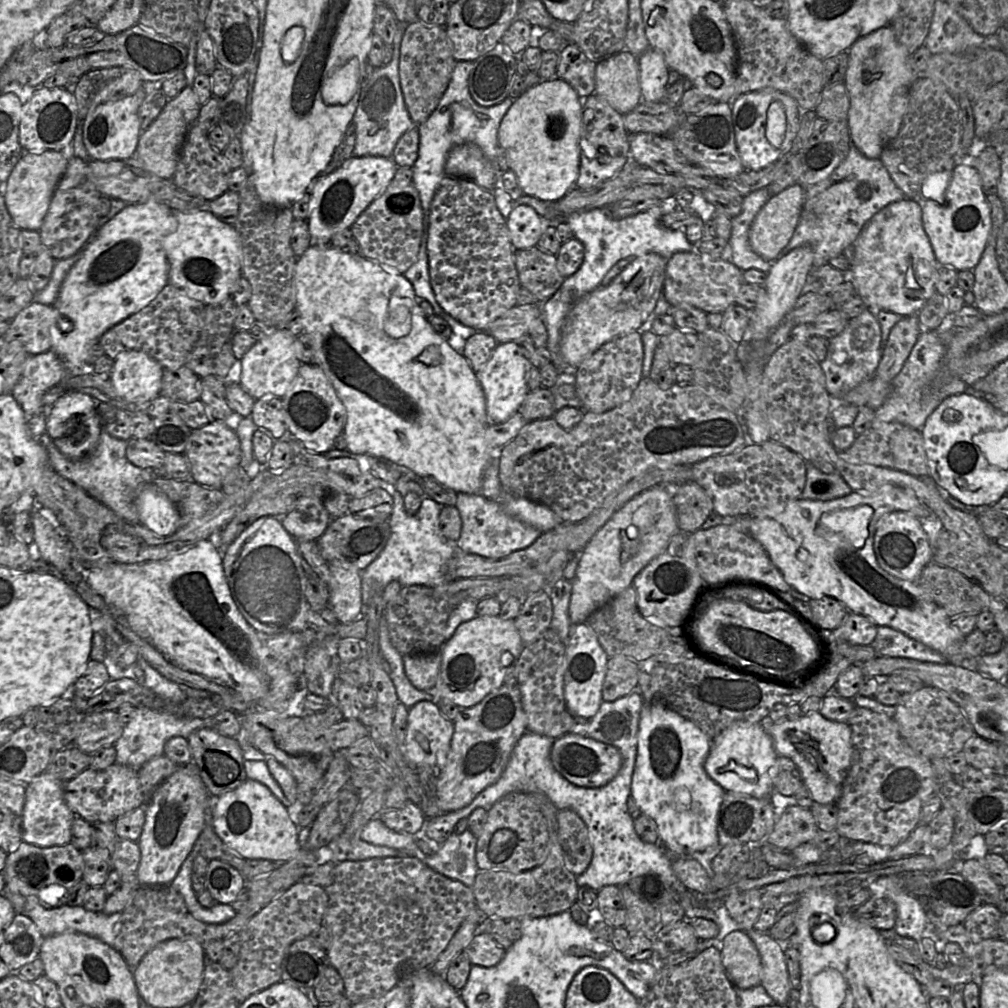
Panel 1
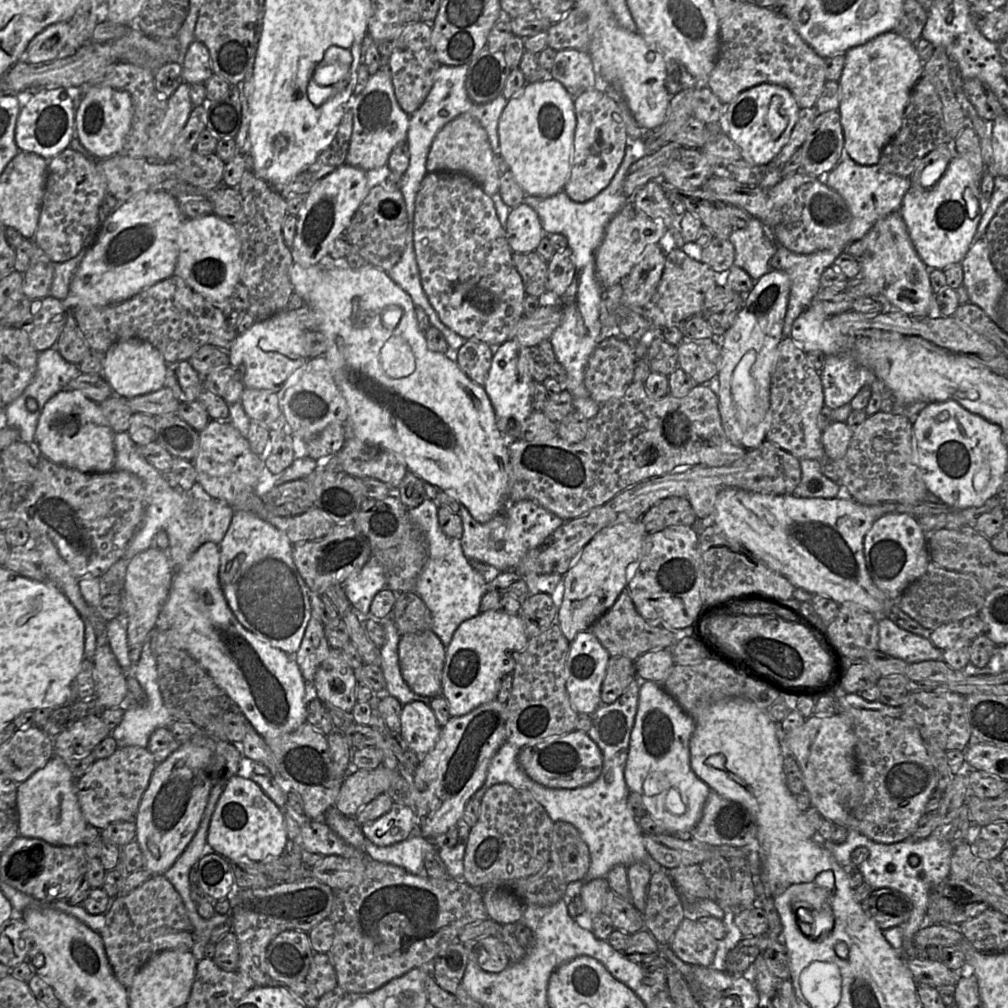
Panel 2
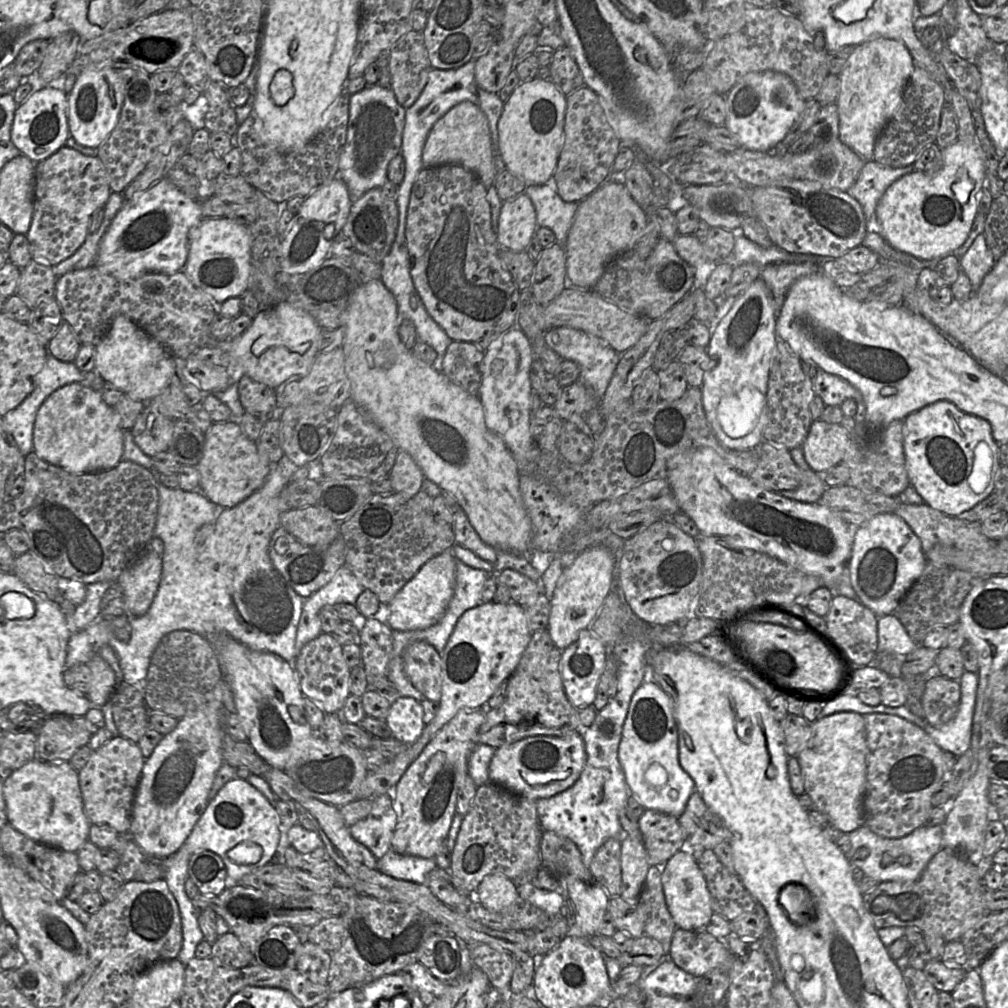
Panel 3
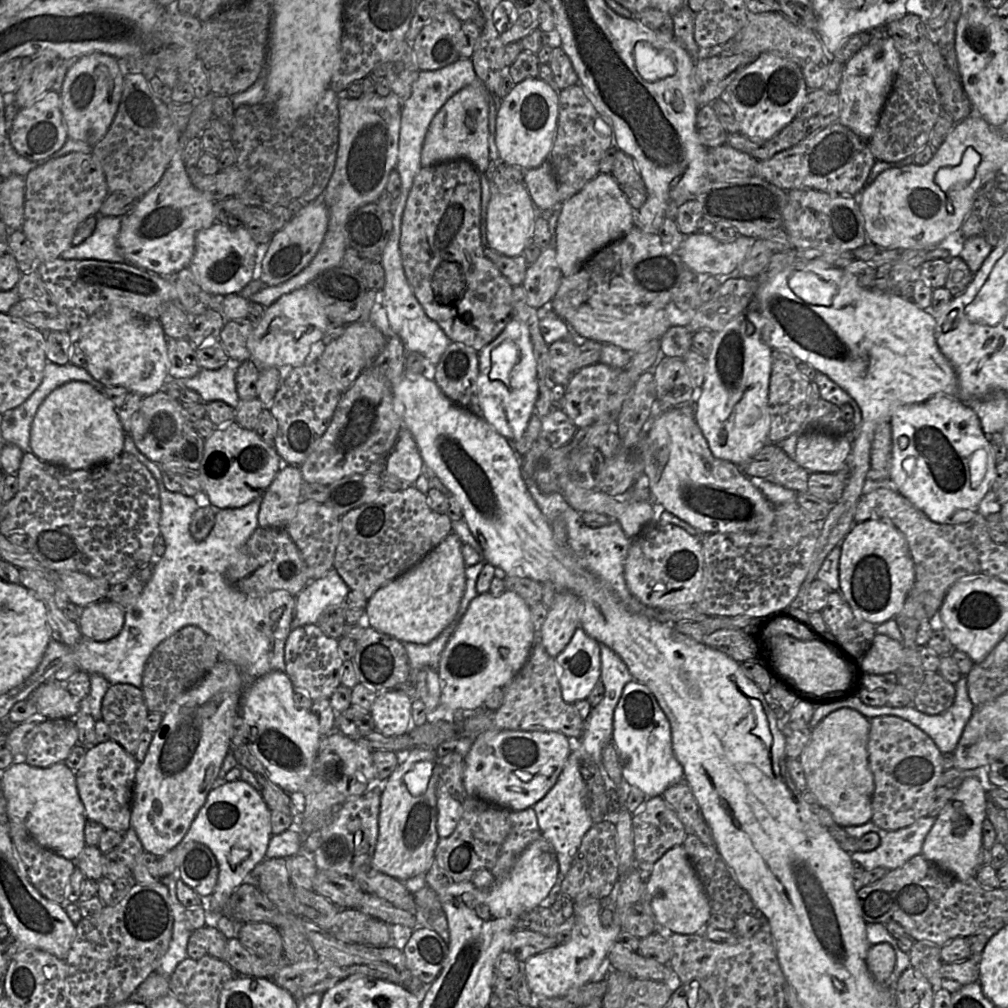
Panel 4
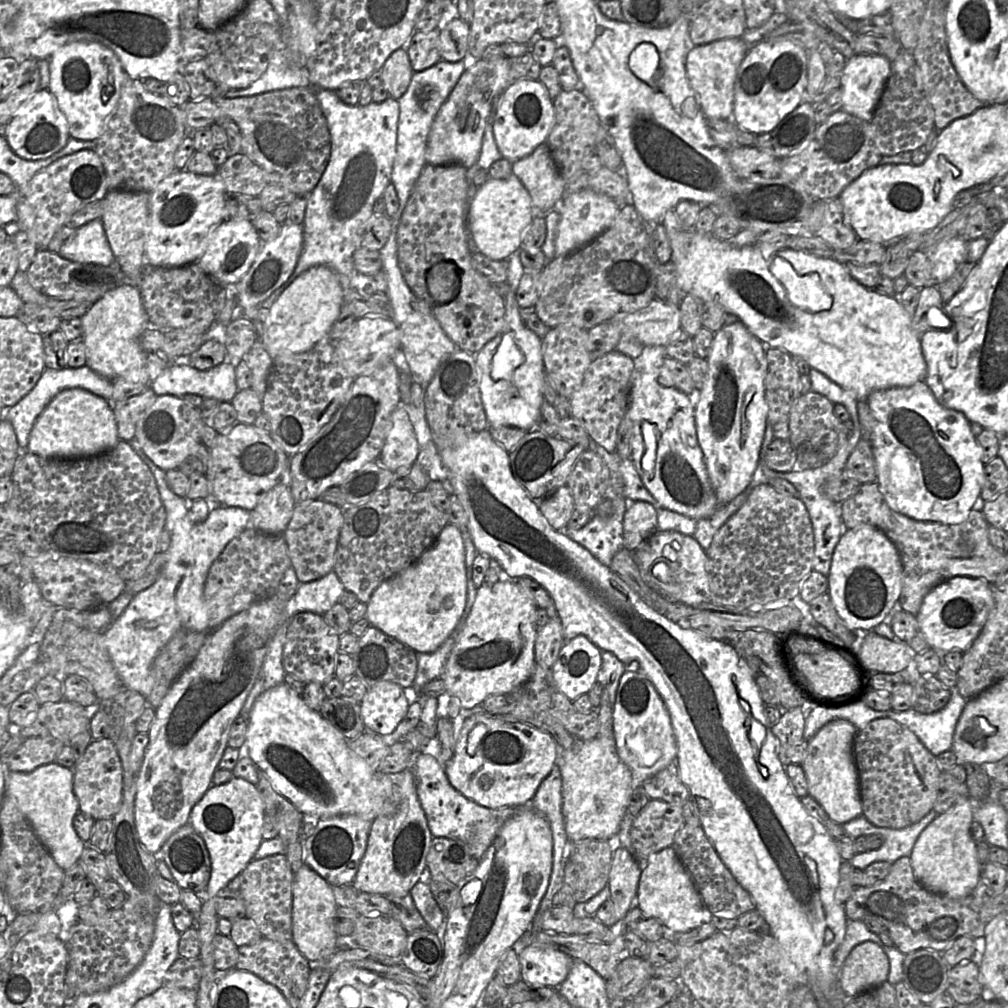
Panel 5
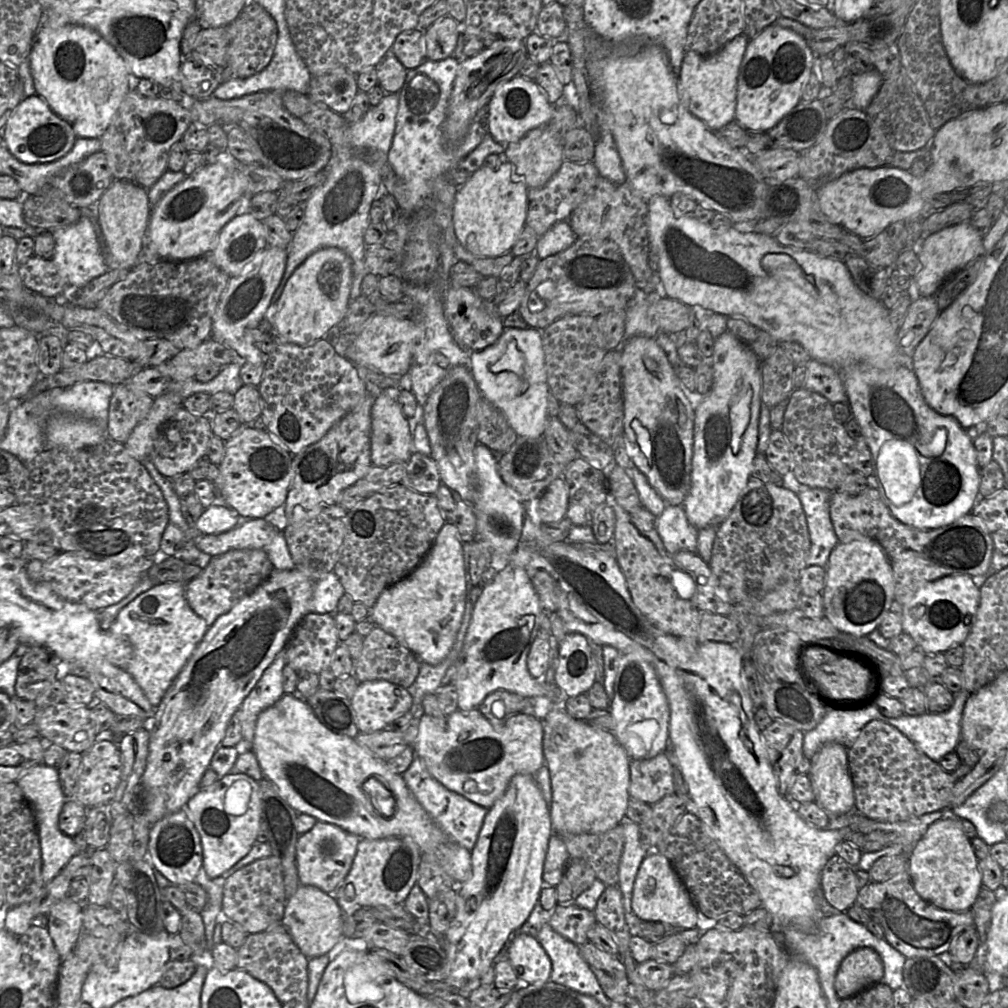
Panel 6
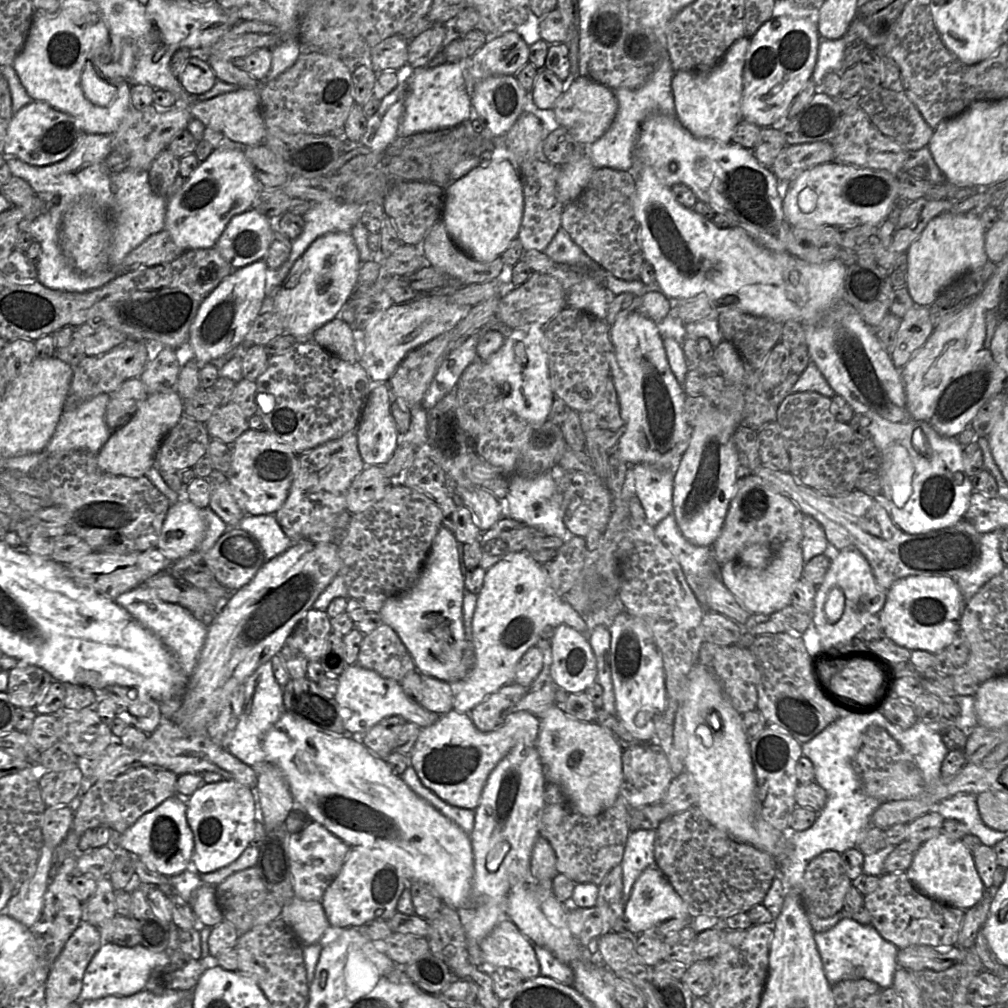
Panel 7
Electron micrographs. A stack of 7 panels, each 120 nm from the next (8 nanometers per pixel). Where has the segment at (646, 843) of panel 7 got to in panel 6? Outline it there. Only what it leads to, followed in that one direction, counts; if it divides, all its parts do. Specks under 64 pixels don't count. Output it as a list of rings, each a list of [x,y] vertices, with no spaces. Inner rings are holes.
[[[627,819],[623,820],[624,847],[619,863],[618,886],[623,896],[623,908],[627,922],[632,927],[637,920],[632,910],[632,892],[637,872],[650,850],[640,839],[640,825]]]

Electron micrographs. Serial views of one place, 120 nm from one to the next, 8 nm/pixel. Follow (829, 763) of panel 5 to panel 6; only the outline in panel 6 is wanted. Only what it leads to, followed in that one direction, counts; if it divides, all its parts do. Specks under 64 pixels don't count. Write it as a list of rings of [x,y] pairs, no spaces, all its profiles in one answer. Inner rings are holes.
[[[830,742],[810,759],[811,768],[807,775],[811,780],[815,802],[830,816],[851,814],[855,809],[847,749],[840,743]]]

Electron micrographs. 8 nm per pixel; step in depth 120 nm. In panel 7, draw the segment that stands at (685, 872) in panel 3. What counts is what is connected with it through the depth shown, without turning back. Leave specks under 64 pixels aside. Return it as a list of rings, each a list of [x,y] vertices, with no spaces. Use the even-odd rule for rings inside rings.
[[[655,865],[646,868],[636,880],[630,898],[624,905],[625,927],[639,935],[656,927],[668,918],[691,919],[686,903],[675,891],[668,879]]]

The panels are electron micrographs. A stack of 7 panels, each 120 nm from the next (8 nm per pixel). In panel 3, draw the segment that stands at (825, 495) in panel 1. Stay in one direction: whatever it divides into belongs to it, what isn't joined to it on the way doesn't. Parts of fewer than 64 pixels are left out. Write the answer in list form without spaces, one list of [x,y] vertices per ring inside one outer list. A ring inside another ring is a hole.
[[[801,447],[791,449],[790,455],[800,469],[801,483],[794,490],[786,490],[777,493],[780,493],[782,496],[788,499],[803,503],[818,502],[827,488],[823,480],[823,476],[811,469],[805,460]]]

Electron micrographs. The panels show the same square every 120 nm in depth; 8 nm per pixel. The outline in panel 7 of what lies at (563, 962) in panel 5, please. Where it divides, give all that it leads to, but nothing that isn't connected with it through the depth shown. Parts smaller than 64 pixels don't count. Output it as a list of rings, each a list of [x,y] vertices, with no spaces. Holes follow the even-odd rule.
[[[508,918],[480,940],[479,947],[491,968],[511,968],[524,980],[541,975],[533,944]]]

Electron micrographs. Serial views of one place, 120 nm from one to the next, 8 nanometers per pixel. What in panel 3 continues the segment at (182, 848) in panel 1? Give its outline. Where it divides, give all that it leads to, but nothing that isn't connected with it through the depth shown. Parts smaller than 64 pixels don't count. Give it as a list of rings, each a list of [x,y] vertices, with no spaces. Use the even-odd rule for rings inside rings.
[[[201,708],[199,711],[195,712],[194,715],[183,717],[179,720],[176,728],[172,732],[163,736],[162,740],[157,745],[151,756],[145,760],[132,808],[130,836],[147,856],[167,858],[176,853],[183,846],[208,805],[208,795],[214,783],[216,774],[223,763],[224,758],[222,754],[220,723],[218,716],[215,714],[215,712],[213,712],[213,710],[209,708]]]

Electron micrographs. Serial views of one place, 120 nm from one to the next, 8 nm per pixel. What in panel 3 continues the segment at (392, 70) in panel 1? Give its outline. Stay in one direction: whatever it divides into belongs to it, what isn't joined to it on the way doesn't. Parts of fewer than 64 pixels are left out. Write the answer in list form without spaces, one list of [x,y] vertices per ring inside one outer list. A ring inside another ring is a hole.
[[[378,84],[366,86],[349,100],[347,139],[340,155],[338,178],[346,184],[352,200],[357,200],[388,180],[388,165],[401,153],[406,109],[398,103],[392,89]]]

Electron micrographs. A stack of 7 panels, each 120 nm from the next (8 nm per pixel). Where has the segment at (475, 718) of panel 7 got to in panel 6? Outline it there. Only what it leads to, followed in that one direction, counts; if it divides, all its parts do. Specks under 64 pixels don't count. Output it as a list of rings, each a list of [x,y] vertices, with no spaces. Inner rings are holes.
[[[498,690],[489,694],[478,709],[490,721],[505,720],[511,715],[527,710],[528,703],[534,703],[534,699],[524,698],[509,691]]]

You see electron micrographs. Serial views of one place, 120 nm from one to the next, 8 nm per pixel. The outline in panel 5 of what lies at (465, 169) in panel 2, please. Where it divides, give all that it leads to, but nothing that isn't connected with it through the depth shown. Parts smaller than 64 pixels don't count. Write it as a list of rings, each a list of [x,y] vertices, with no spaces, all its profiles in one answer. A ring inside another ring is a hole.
[[[503,56],[469,63],[433,121],[426,148],[428,164],[459,164],[468,169],[477,163],[494,99],[510,84],[510,61]]]

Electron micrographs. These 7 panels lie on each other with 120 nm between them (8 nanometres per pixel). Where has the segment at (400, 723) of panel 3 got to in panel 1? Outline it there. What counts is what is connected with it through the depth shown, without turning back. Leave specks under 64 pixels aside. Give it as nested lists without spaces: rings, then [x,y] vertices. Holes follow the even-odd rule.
[[[420,701],[409,709],[404,755],[411,764],[426,764],[442,770],[454,734],[454,721],[447,719],[437,703]]]

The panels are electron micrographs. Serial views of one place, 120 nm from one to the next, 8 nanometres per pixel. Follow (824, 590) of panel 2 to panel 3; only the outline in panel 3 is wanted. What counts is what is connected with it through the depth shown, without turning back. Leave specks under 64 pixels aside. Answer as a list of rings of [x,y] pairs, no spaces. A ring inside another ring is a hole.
[[[700,448],[673,458],[669,462],[669,470],[666,473],[666,479],[668,480],[674,497],[677,501],[679,511],[686,514],[695,522],[699,533],[706,536],[720,537],[730,547],[737,550],[752,550],[766,554],[784,562],[785,564],[793,567],[805,575],[818,576],[823,580],[824,586],[828,587],[829,589],[837,588],[840,581],[846,581],[846,575],[849,576],[849,560],[852,553],[854,535],[852,535],[852,530],[850,529],[849,524],[842,520],[829,508],[822,506],[817,502],[803,503],[791,500],[782,496],[780,493],[761,487],[760,485],[756,484],[748,475],[745,475],[728,465],[723,460],[723,458],[721,458],[712,448]]]

